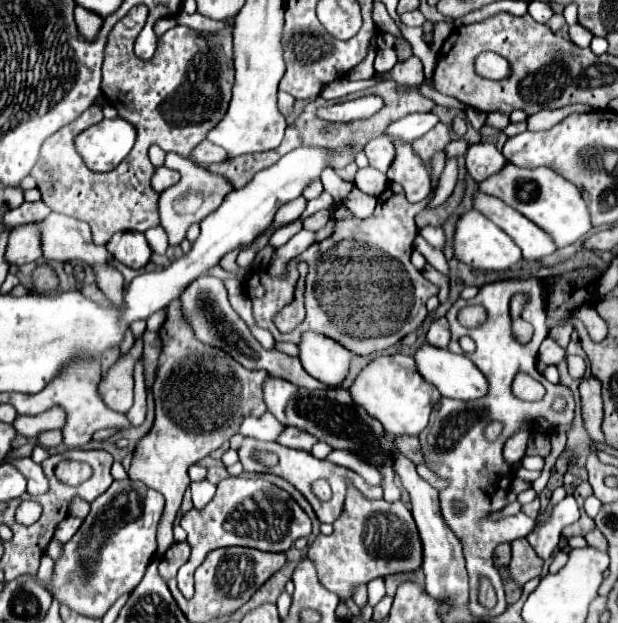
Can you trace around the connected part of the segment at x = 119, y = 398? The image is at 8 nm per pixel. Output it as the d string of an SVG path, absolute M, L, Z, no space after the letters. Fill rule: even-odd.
M136 338L128 354L120 356L100 380L98 392L104 404L114 412L126 412L134 398L134 362L142 356L142 338Z

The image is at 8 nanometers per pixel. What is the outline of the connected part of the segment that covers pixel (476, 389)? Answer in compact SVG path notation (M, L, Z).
M422 344L416 352L414 352L414 362L416 362L416 370L422 378L428 378L430 384L434 384L438 388L438 392L446 398L454 398L454 400L476 400L482 398L488 392L488 382L484 378L484 374L478 370L478 366L464 354L454 354L450 350L444 348L436 348L430 344Z

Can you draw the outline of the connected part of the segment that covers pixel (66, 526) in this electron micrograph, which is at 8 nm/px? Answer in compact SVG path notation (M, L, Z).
M72 516L64 518L64 520L56 526L54 540L56 540L56 542L60 542L60 544L66 544L66 542L76 534L76 530L80 528L80 524L82 524L82 520L80 520L80 518L72 518Z

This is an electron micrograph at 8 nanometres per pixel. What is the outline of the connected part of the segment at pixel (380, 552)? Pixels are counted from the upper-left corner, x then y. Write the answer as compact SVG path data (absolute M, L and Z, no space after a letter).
M350 482L342 514L334 522L330 536L318 536L310 548L308 558L316 564L320 582L326 590L340 598L350 598L352 588L366 584L378 576L396 572L412 572L422 566L422 546L416 534L416 524L410 510L402 502L386 502L364 498Z

